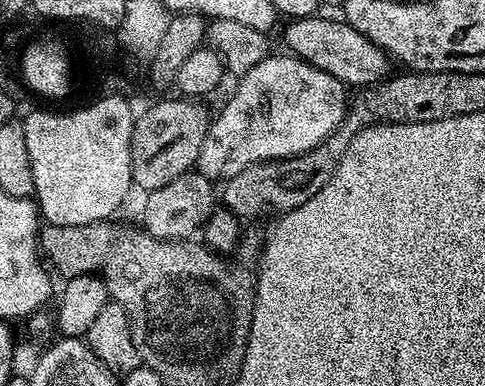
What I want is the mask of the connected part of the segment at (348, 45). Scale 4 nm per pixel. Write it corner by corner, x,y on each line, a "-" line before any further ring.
298,18
287,23
284,30
284,42
289,51
303,62
309,62
314,68
322,68
322,72
330,72
345,87
359,88
370,86
373,82
382,82
389,77
390,59
384,50
375,46
358,28
348,22
336,18

